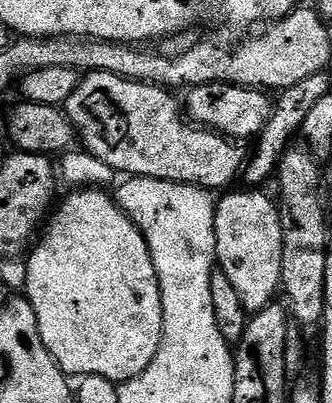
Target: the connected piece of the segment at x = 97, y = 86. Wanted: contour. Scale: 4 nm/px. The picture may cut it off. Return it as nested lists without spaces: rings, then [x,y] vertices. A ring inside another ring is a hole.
[[[89,72],[80,81],[80,84],[75,88],[73,94],[67,99],[64,105],[64,113],[69,121],[71,121],[73,128],[75,128],[77,137],[83,146],[83,149],[100,160],[108,164],[115,170],[115,173],[124,176],[138,176],[158,178],[160,181],[174,181],[175,184],[196,185],[199,188],[206,188],[208,191],[217,191],[216,188],[222,188],[228,185],[235,177],[236,179],[241,175],[243,167],[247,161],[247,153],[243,152],[243,147],[237,143],[228,140],[227,137],[221,136],[219,133],[214,133],[208,129],[203,129],[199,126],[192,125],[183,116],[178,100],[172,98],[173,93],[166,88],[157,84],[146,84],[140,81],[124,80],[122,77],[114,74],[105,74],[103,72]]]

